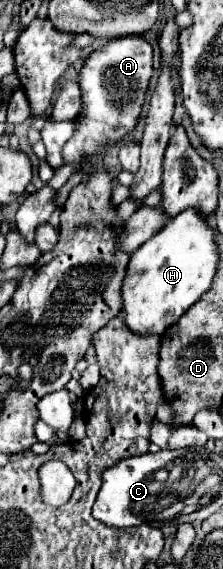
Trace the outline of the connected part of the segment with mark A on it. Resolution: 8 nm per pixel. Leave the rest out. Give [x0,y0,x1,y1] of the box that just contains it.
[63,36,153,182]

